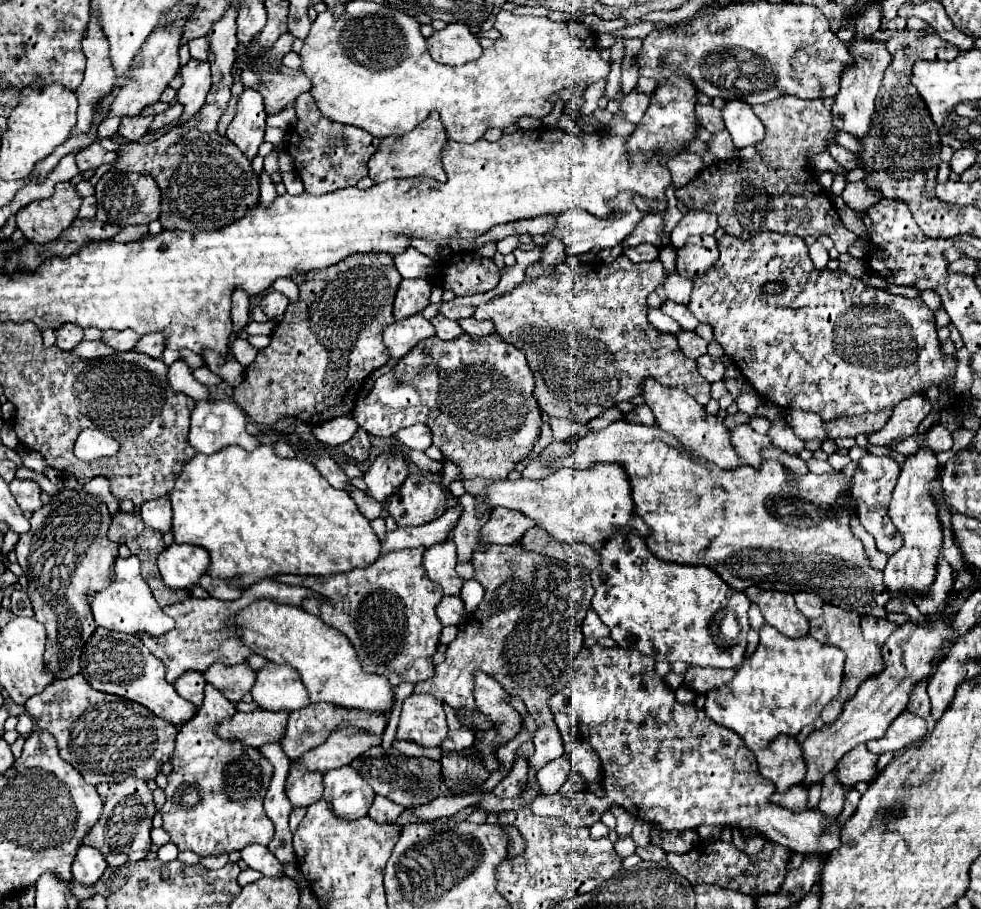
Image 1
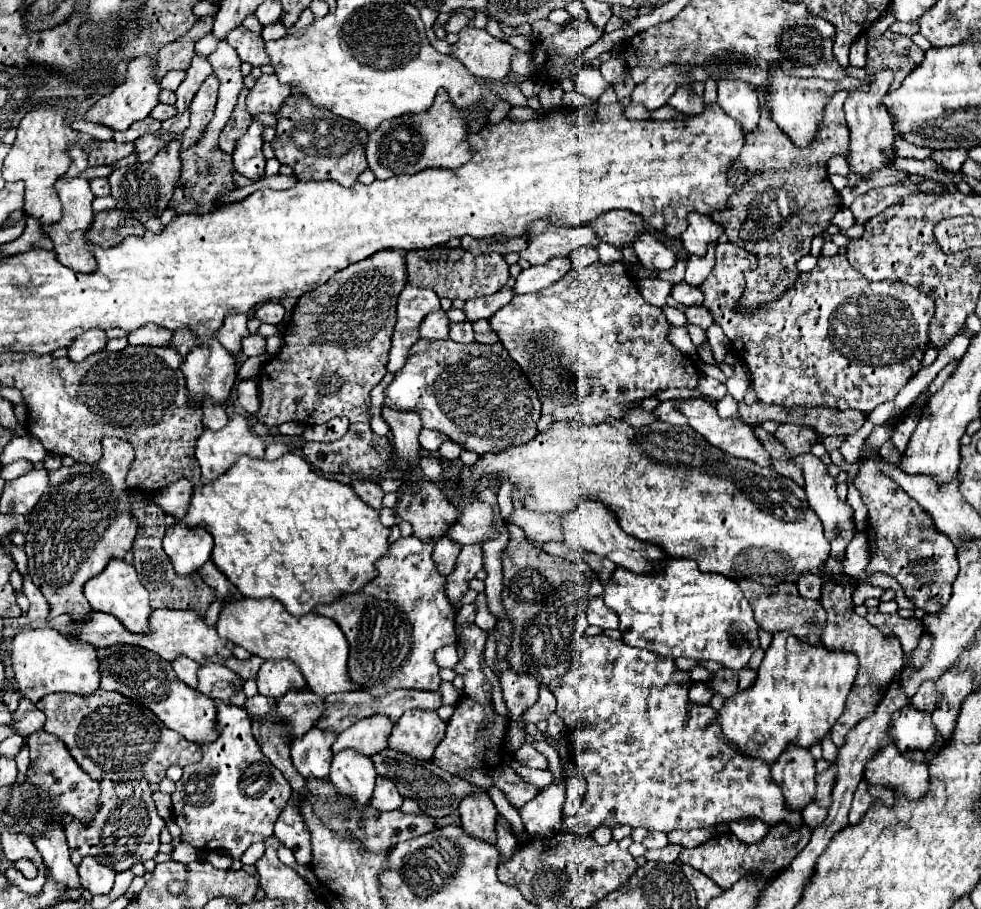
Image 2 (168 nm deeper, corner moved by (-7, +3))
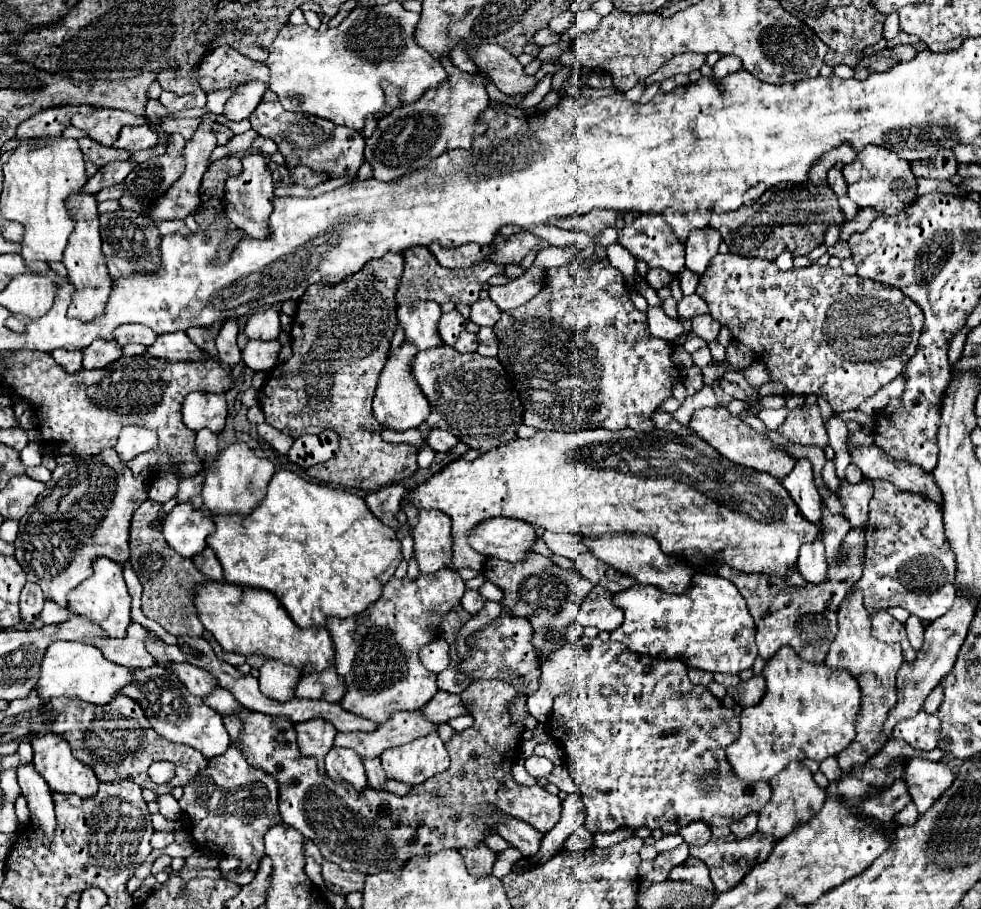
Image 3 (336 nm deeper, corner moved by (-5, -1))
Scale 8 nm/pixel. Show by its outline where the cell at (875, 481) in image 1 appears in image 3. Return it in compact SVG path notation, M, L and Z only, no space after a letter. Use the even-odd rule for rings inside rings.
M876 493L878 499L870 501L870 519L864 527L866 531L866 561L864 561L864 575L856 583L858 589L864 593L864 605L870 613L886 611L890 607L902 607L920 619L934 621L942 617L946 611L950 611L950 603L956 599L956 587L954 587L954 573L956 573L956 561L954 553L950 551L948 539L944 535L944 523L942 523L942 511L936 503L930 503L928 499L916 495L916 493L904 493L902 499L880 499L880 493Z

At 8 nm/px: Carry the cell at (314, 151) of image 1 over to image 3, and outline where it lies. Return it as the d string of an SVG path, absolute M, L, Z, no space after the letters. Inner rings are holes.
M266 91L262 103L250 115L252 129L258 131L262 137L272 139L278 145L278 151L286 157L286 167L292 171L294 165L306 165L314 173L322 173L328 179L348 177L354 179L360 165L364 163L364 137L362 133L330 123L326 119L318 119L314 115L290 113L282 109L278 97L272 91Z

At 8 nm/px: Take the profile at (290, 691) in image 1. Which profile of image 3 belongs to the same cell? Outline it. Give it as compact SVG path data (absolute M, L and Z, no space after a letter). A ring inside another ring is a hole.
M268 659L260 667L260 691L276 701L288 701L294 697L296 683L300 681L300 671L284 665L282 661Z

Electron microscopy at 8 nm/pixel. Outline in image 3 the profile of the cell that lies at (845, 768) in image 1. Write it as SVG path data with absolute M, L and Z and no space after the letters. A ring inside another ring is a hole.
M896 757L892 759L892 769L896 767L902 767L902 779L908 785L908 793L918 813L926 813L956 779L946 763L932 763L918 757Z

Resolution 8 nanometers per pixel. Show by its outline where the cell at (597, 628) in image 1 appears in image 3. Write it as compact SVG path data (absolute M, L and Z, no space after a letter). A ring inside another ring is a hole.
M596 585L582 601L576 621L584 627L596 627L598 631L612 633L622 623L622 609L612 603L612 593Z

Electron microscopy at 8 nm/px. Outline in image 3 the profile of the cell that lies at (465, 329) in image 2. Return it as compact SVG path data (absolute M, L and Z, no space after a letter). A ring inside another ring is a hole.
M462 331L458 341L454 343L454 349L460 353L472 353L472 351L476 351L476 347L478 347L478 339L476 339L476 335L472 335L468 331Z

